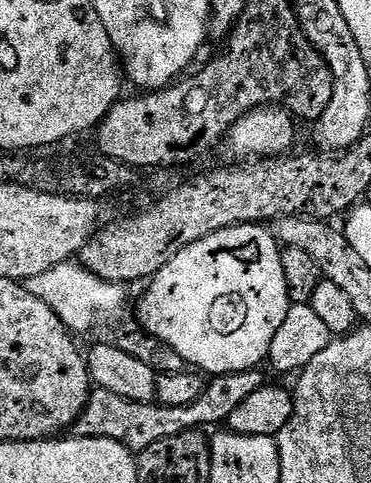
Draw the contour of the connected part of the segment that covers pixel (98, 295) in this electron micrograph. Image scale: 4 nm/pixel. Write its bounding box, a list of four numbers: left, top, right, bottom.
[27,260,126,335]

